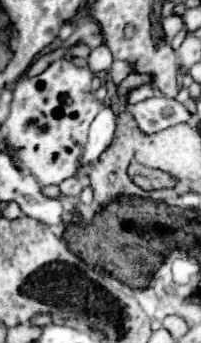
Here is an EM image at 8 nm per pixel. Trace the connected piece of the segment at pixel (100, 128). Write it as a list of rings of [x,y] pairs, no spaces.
[[[105,105],[89,127],[89,141],[87,141],[85,153],[83,153],[83,167],[79,169],[77,177],[87,177],[89,167],[85,167],[85,165],[99,159],[99,155],[109,147],[113,133],[115,133],[115,113],[109,105]]]

